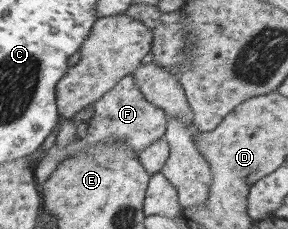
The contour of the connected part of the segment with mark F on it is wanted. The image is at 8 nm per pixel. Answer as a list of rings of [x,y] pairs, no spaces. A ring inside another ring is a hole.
[[[133,73],[127,74],[120,82],[114,85],[102,98],[78,111],[70,120],[76,125],[75,138],[64,149],[62,146],[53,146],[43,159],[34,165],[34,175],[38,186],[51,176],[51,172],[72,155],[83,153],[88,147],[98,145],[100,141],[109,141],[114,137],[122,137],[125,143],[135,153],[150,146],[154,141],[165,135],[167,114],[155,104],[148,102],[140,87],[135,83]]]

